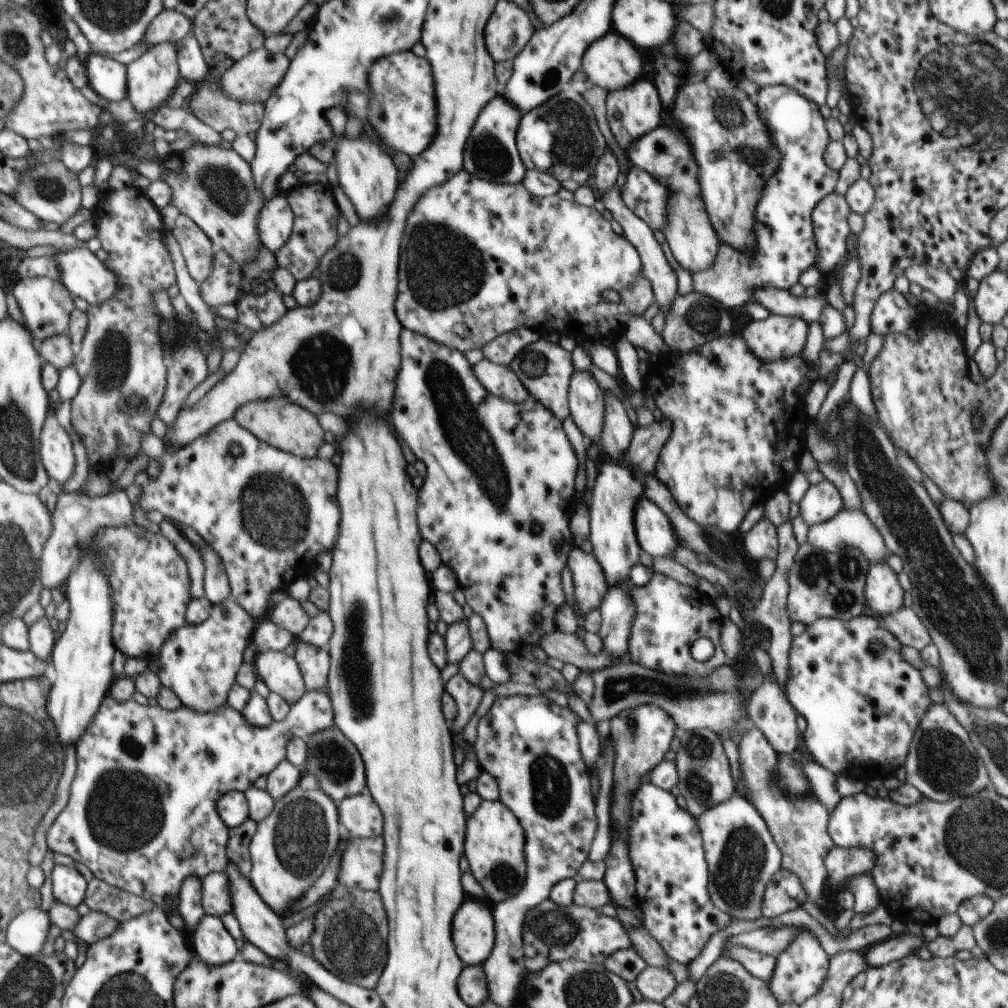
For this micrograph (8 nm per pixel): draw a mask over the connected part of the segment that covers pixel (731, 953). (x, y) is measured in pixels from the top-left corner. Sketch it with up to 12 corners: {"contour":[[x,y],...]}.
{"contour":[[726,947],[726,957],[740,962],[766,983],[777,962],[773,956],[744,948]]}

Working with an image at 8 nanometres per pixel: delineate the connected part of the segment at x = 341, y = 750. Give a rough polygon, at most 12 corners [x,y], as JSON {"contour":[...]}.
{"contour":[[336,725],[308,736],[306,773],[339,803],[366,788]]}

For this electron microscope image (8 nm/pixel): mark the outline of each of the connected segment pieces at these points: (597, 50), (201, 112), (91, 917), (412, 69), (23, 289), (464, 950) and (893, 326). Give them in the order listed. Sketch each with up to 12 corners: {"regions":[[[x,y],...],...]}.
{"regions":[[[611,30],[584,51],[593,86],[624,90],[643,76],[640,52]],[[210,76],[186,100],[200,122],[219,133],[256,132],[261,102],[228,98]],[[108,914],[82,915],[73,933],[91,945],[110,938],[120,922]],[[410,50],[368,72],[368,122],[416,158],[436,138],[430,62]],[[23,278],[13,294],[38,342],[68,334],[76,299],[61,281]],[[466,900],[452,922],[456,954],[484,964],[495,945],[493,910]],[[892,288],[870,315],[874,334],[904,333],[916,309]]]}

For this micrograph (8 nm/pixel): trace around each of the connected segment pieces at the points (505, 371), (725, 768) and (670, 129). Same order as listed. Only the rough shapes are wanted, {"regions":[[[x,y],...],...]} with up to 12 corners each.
{"regions":[[[482,359],[473,366],[480,384],[510,402],[529,394],[509,366]],[[678,729],[678,790],[697,819],[736,791],[723,739]],[[678,124],[630,144],[631,165],[668,187],[663,234],[692,274],[720,240]]]}

